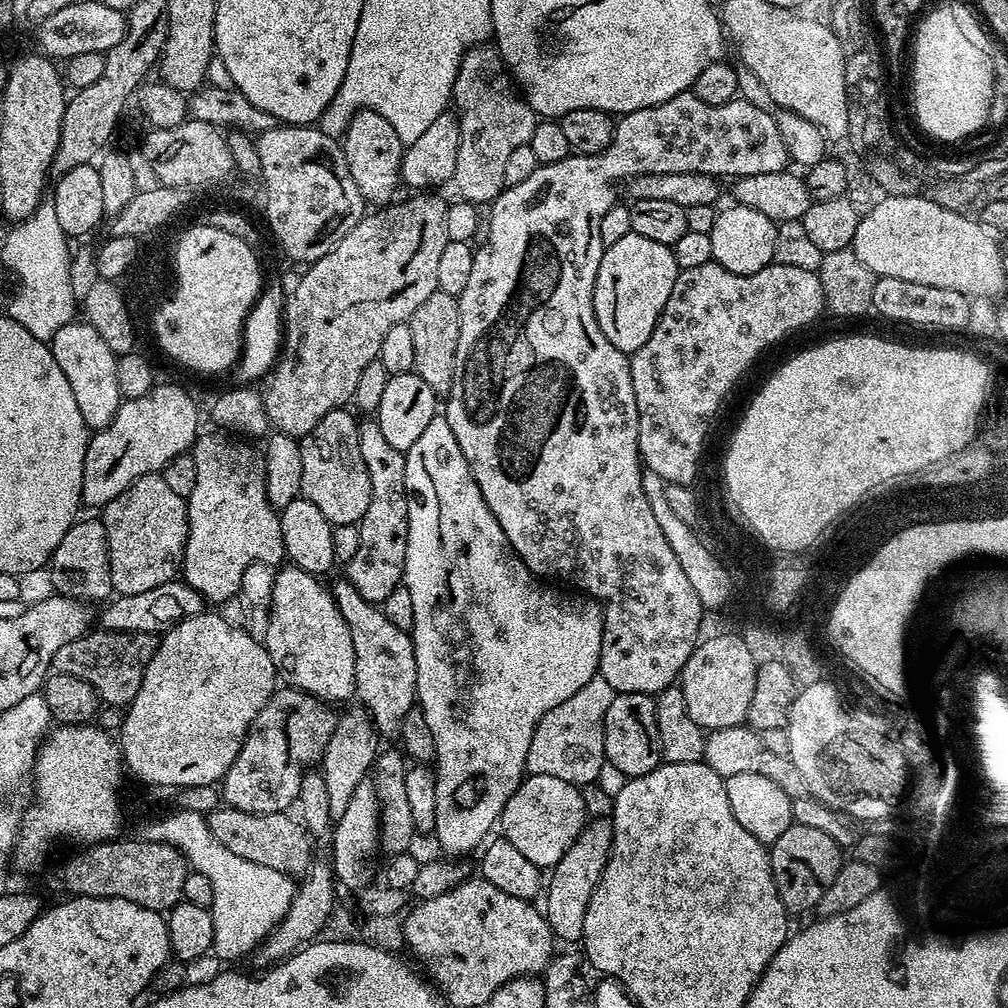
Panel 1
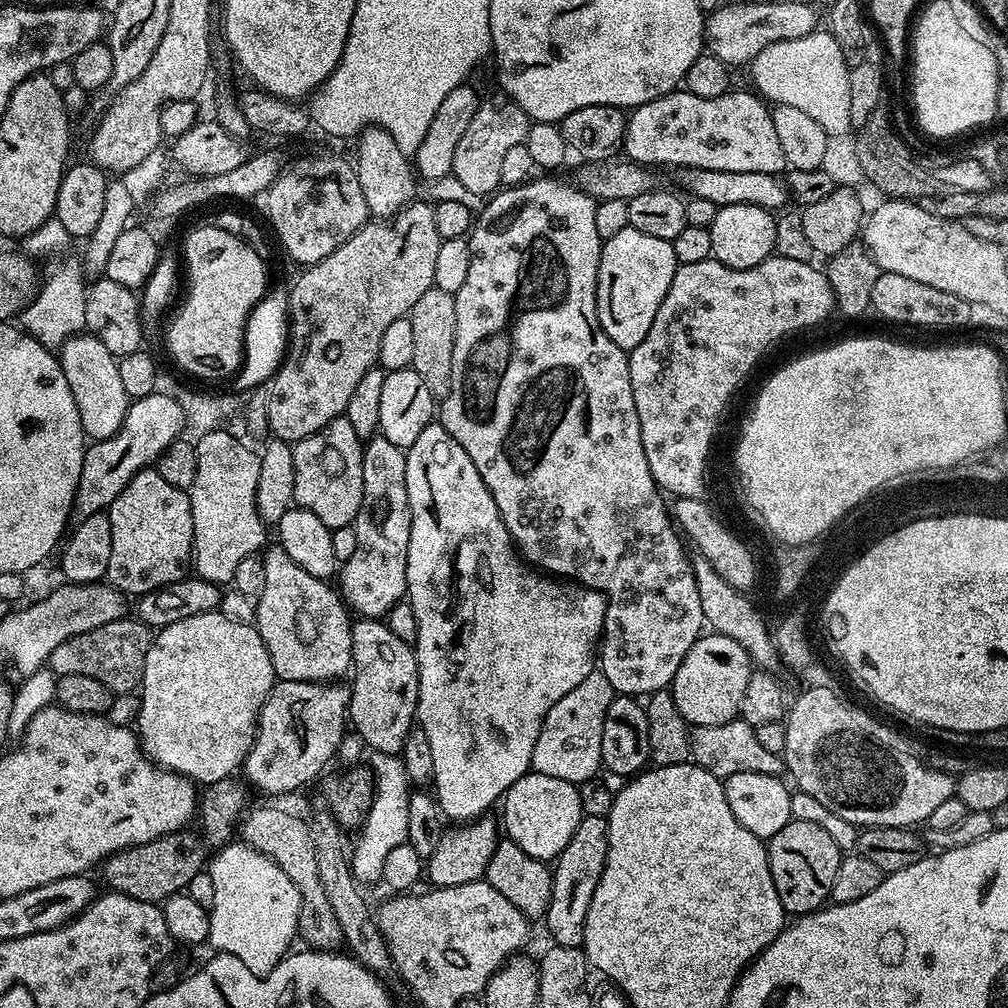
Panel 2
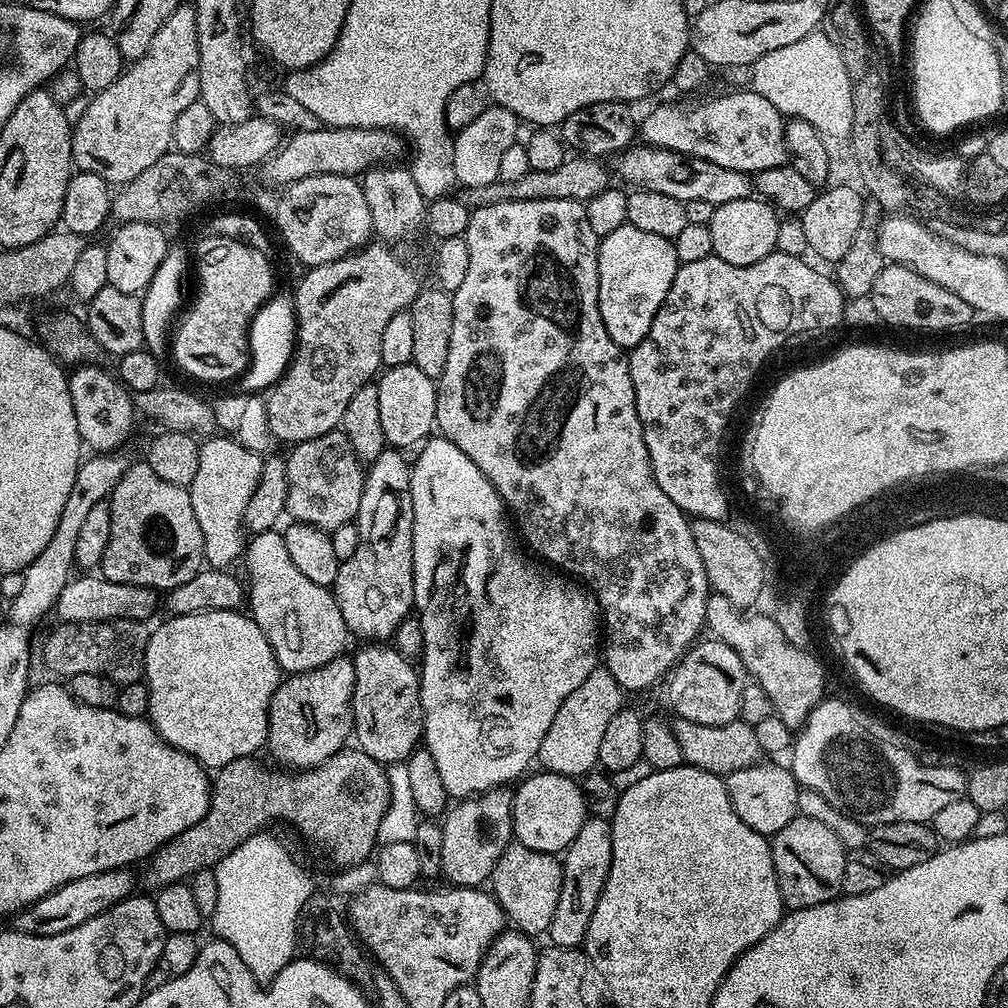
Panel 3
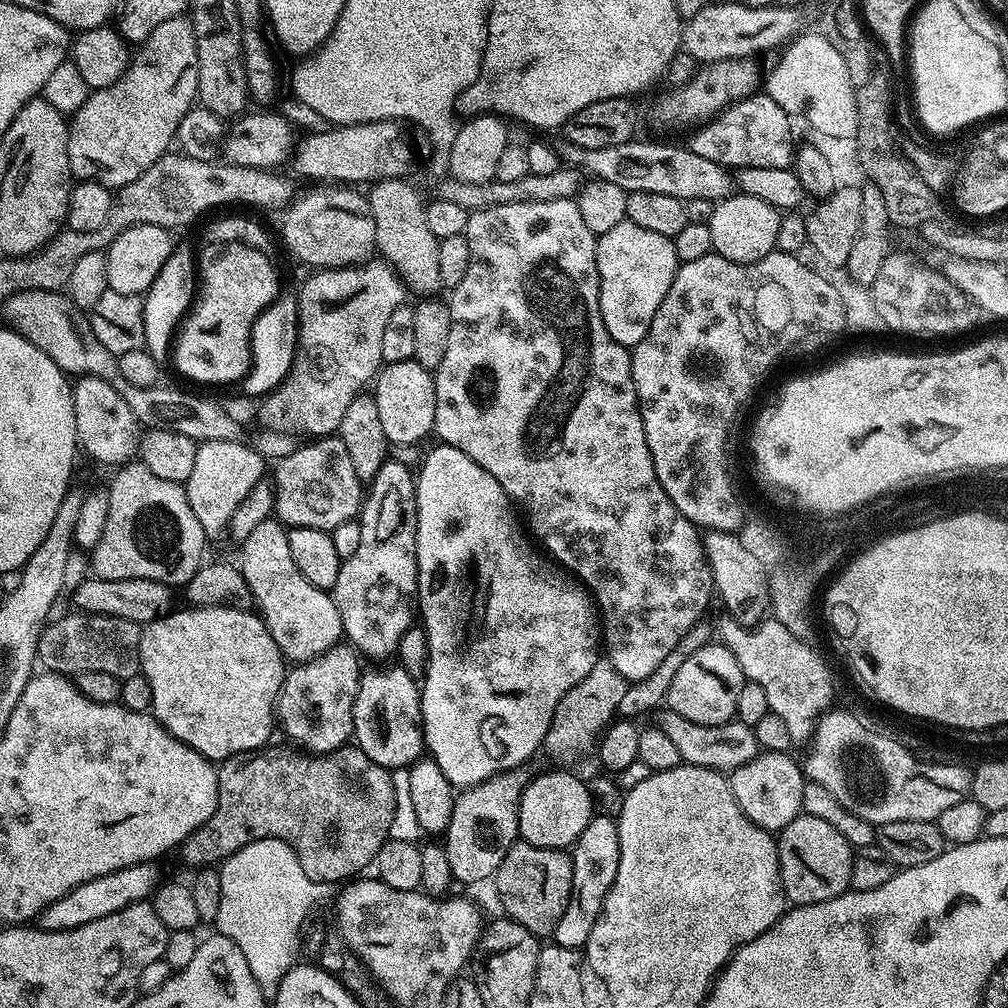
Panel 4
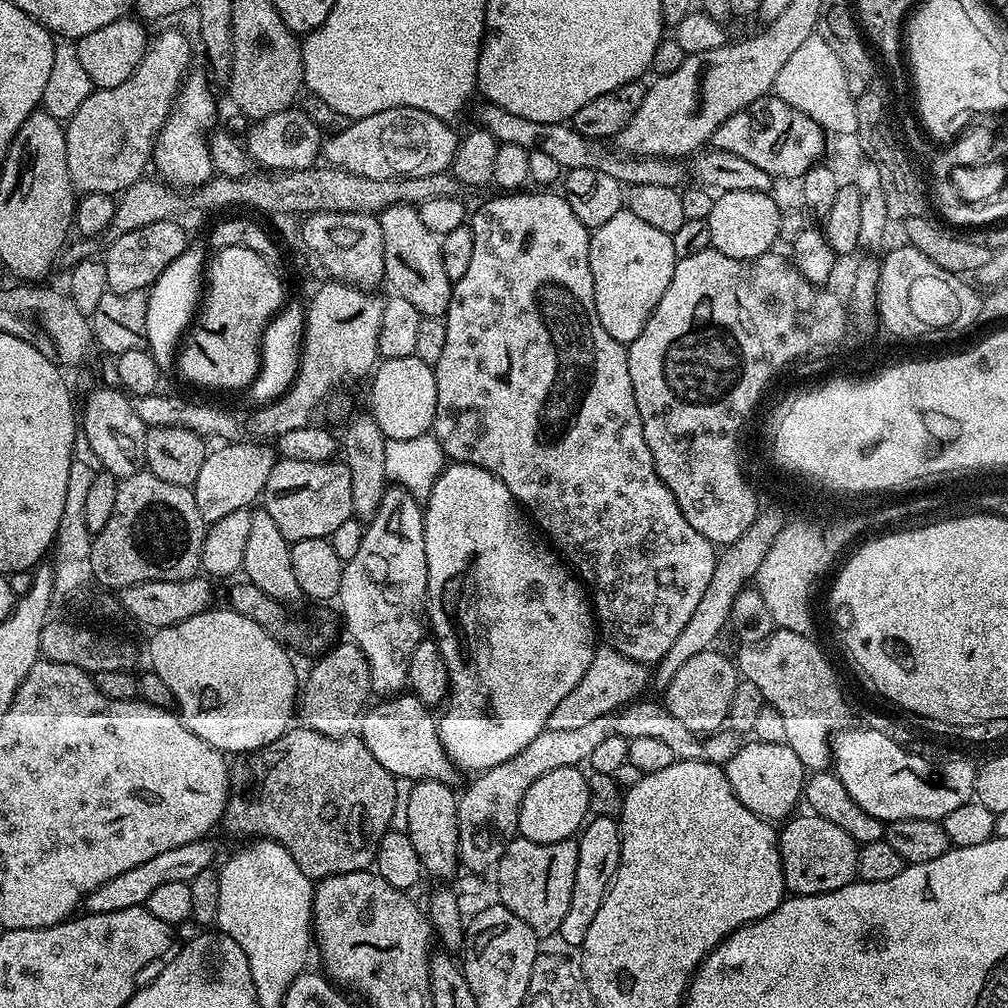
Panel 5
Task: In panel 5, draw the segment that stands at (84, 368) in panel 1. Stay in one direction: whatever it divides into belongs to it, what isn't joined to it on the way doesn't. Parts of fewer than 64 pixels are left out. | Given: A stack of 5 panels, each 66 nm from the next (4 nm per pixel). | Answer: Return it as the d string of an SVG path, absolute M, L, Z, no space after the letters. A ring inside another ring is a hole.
M99 386L88 396L82 408L82 440L96 455L95 463L117 478L145 471L146 434L149 427L135 413L132 400L119 387Z

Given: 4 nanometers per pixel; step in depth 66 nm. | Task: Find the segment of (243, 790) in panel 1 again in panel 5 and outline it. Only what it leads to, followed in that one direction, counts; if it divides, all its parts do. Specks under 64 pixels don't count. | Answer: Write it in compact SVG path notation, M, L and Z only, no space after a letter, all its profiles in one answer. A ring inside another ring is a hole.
M351 642L339 644L329 647L317 659L321 660L309 670L305 680L303 677L298 692L299 723L323 736L337 738L349 735L357 727L372 692L370 666L362 650Z

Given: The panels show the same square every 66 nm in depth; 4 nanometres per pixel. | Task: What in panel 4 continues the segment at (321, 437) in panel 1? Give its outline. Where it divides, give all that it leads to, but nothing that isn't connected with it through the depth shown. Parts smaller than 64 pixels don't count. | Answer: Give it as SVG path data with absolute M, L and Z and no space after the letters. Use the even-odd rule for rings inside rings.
M339 435L313 439L275 465L274 516L288 528L317 528L331 532L342 522L357 519L362 507L362 483Z

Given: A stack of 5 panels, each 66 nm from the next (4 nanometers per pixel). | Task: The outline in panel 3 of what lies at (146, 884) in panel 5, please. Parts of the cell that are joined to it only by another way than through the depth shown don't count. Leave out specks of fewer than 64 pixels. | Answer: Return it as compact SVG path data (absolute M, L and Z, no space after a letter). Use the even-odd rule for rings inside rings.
M115 868L98 874L86 874L86 878L66 882L66 886L46 894L46 898L15 913L15 931L35 936L53 936L62 934L66 930L74 930L74 926L82 926L82 922L90 922L90 918L110 910L137 891L136 880L130 873L128 868Z

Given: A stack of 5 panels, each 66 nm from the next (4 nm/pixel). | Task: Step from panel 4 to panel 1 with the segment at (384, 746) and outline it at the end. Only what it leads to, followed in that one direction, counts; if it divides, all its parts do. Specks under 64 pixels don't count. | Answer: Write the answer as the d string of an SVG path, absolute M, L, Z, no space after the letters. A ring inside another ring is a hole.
M340 578L330 588L334 602L350 626L350 638L354 642L356 663L355 699L359 701L377 733L399 733L402 718L417 703L416 699L416 655L412 637L398 630L390 618L386 618L383 607L371 604L346 578Z

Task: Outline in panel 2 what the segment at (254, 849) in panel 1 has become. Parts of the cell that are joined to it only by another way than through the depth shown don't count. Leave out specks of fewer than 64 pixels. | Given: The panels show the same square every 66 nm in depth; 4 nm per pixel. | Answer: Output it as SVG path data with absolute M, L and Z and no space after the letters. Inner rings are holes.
M282 808L252 809L243 817L240 824L240 835L243 843L258 849L285 871L286 876L294 882L300 894L299 926L297 935L304 940L307 947L315 951L335 951L341 947L343 936L338 920L334 917L333 907L326 897L322 886L321 874L318 871L318 856L315 853L314 841L311 839L307 821Z

